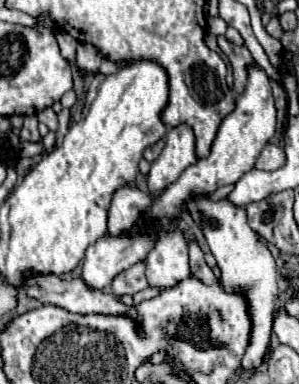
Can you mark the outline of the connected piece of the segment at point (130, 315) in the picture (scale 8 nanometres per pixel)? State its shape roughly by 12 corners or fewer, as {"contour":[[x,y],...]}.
{"contour":[[35,275],[25,293],[77,315],[125,315],[137,323],[135,305],[125,305],[83,279]]}

